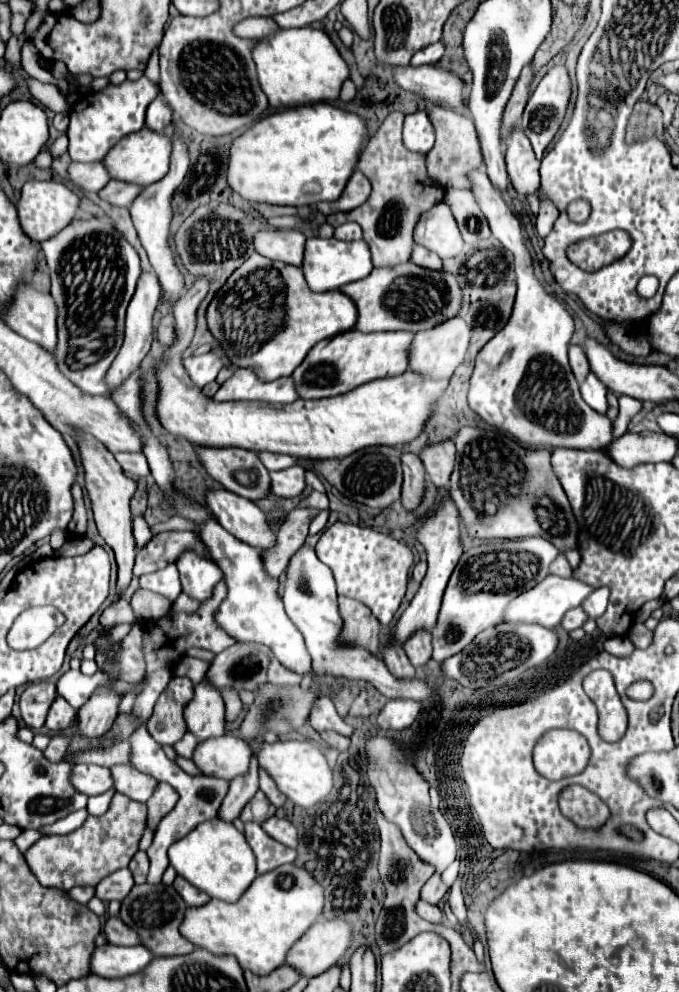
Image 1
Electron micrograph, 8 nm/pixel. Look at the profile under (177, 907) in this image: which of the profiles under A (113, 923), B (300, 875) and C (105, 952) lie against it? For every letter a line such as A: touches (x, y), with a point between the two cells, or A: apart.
A: touches (130, 928)
B: touches (183, 934)
C: touches (147, 948)

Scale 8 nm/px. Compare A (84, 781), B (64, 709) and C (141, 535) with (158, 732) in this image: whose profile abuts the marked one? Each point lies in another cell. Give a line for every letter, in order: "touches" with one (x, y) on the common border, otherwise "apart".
A: apart
B: apart
C: apart

